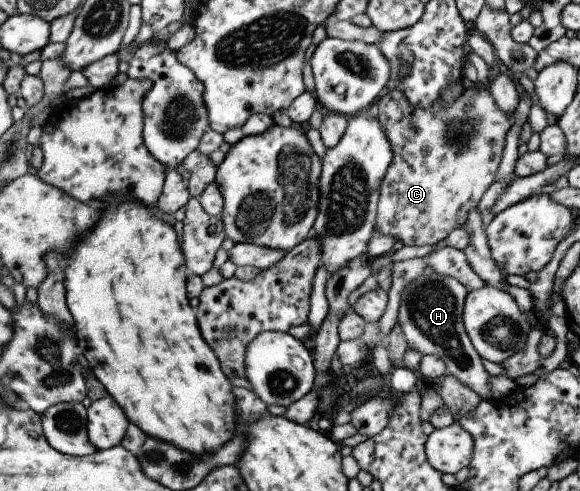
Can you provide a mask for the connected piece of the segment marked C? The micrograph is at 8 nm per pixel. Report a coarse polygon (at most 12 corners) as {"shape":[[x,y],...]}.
{"shape":[[485,83],[377,103],[375,233],[435,245],[495,181],[514,118]]}

